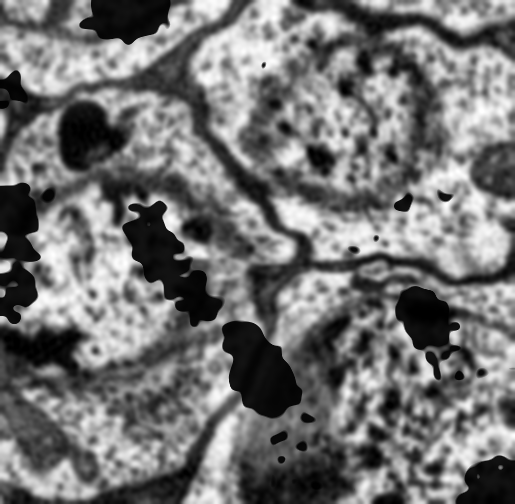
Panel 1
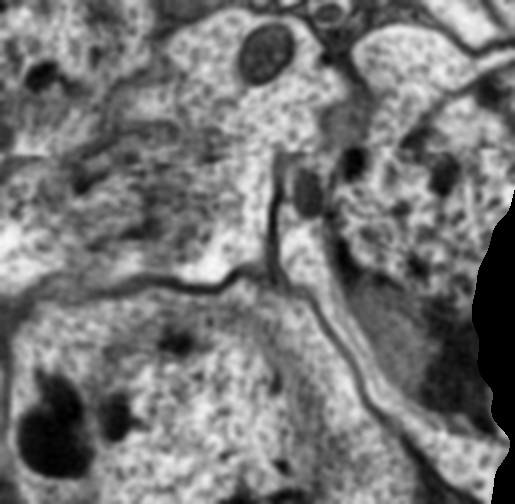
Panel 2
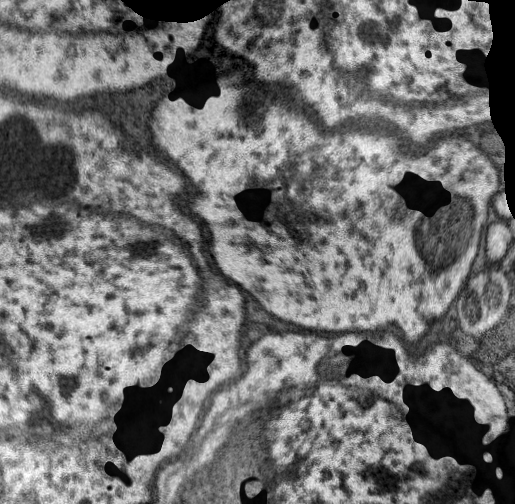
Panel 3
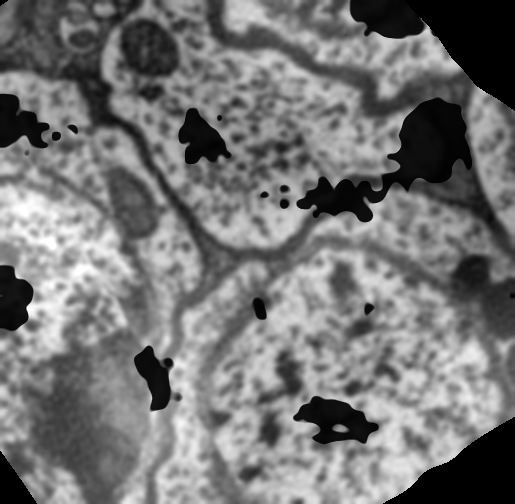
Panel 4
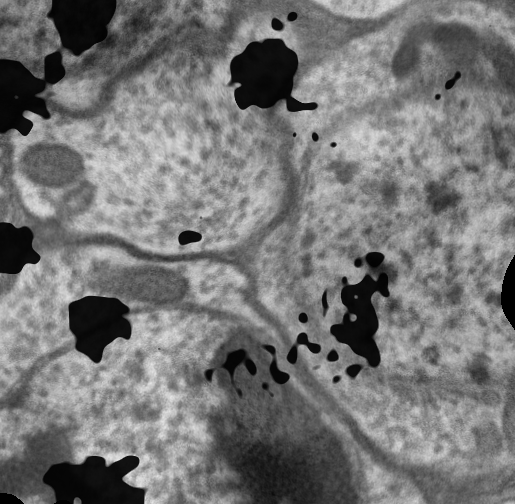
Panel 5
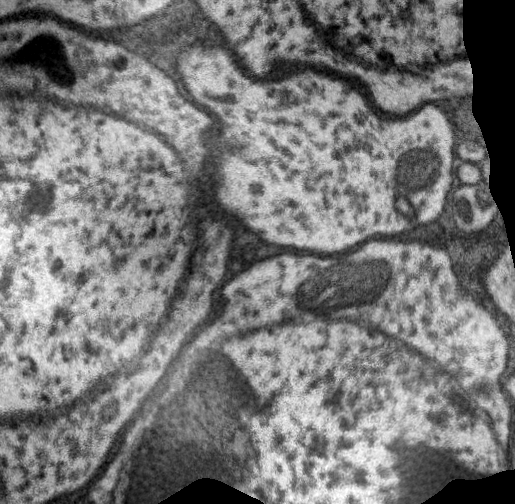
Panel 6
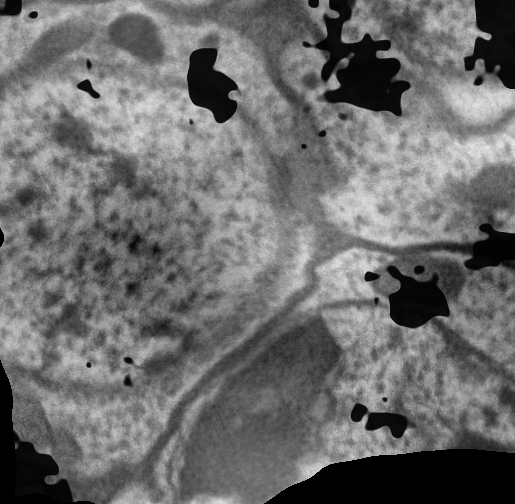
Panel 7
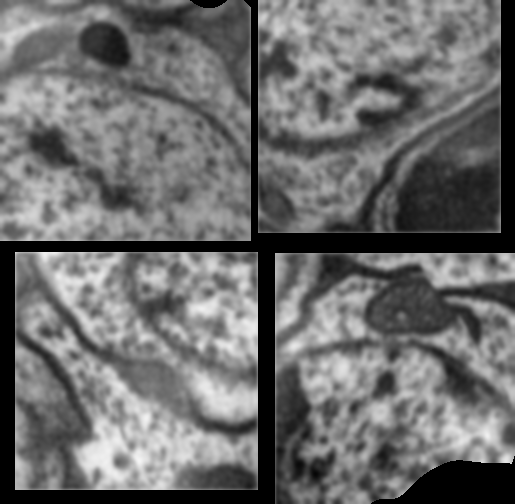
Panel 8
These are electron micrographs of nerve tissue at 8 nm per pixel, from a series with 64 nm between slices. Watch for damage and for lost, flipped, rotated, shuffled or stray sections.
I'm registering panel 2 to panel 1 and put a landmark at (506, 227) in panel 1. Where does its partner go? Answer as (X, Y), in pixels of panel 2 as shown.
(323, 64)

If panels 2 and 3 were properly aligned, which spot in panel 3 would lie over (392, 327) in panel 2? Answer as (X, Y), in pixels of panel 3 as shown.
(230, 475)

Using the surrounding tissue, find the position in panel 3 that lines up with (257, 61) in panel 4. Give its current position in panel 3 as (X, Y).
(369, 165)

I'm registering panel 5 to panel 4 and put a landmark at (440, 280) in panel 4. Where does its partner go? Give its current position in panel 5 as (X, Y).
(398, 98)

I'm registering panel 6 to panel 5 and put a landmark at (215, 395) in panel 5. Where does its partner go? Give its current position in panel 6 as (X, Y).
(251, 419)

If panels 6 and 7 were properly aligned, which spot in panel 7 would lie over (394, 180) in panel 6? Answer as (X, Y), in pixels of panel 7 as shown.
(475, 193)

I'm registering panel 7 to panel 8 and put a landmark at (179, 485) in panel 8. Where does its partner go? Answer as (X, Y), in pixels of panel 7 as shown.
(439, 199)

